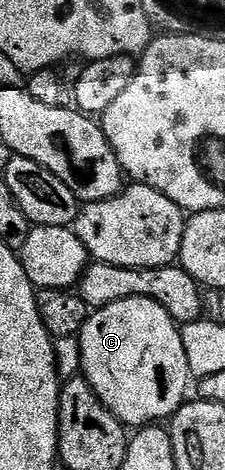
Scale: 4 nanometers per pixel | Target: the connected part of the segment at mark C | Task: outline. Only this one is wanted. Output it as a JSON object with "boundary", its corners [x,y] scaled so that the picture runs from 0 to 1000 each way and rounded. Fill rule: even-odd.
{"boundary":[[[662,634],[524,638],[471,655],[409,660],[351,713],[369,802],[489,879],[569,911],[636,911],[724,900],[818,862],[836,838],[844,798],[827,774],[827,740],[809,740],[800,694],[756,664]]]}

